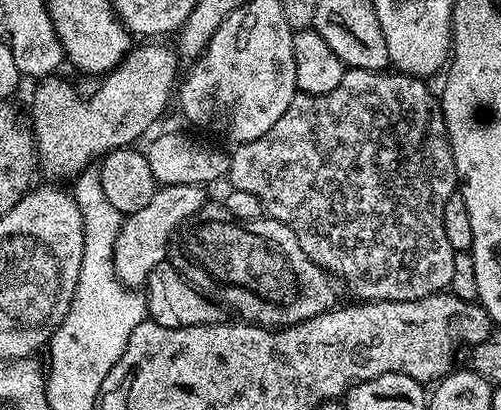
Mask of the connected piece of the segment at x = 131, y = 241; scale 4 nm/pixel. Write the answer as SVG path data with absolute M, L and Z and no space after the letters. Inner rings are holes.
M164 185L156 188L153 199L149 199L149 204L146 207L141 207L141 211L126 214L115 244L115 273L124 285L128 287L146 286L148 275L168 260L169 248L167 249L167 244L170 241L172 244L173 234L176 230L188 219L194 217L200 207L208 204L209 197L203 193L205 193L205 189L202 185Z

